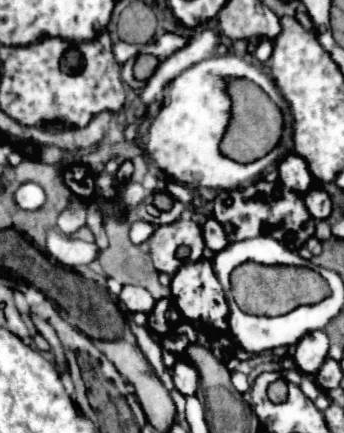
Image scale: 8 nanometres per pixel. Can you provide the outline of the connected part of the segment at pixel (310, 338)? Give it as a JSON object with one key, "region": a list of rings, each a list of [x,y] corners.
{"region":[[[314,330],[296,344],[294,362],[304,374],[318,374],[320,366],[328,358],[328,348],[328,336],[322,330]]]}

